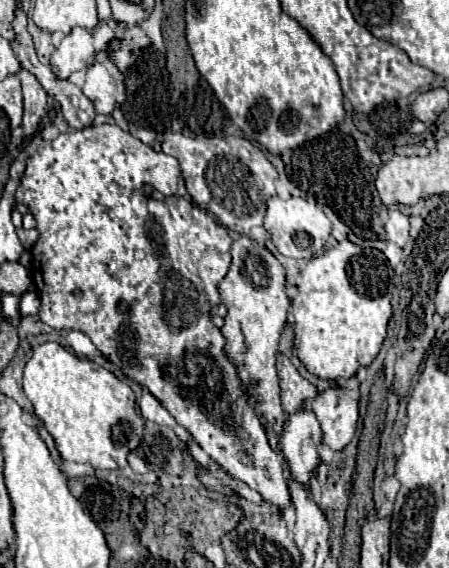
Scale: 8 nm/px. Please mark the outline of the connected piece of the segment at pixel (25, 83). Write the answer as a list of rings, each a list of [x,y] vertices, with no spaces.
[[[24,69],[18,73],[22,81],[22,95],[24,95],[24,119],[22,119],[22,133],[24,139],[30,141],[30,137],[36,135],[42,119],[46,117],[46,99],[48,93],[38,85],[36,77],[32,73],[26,73]]]

